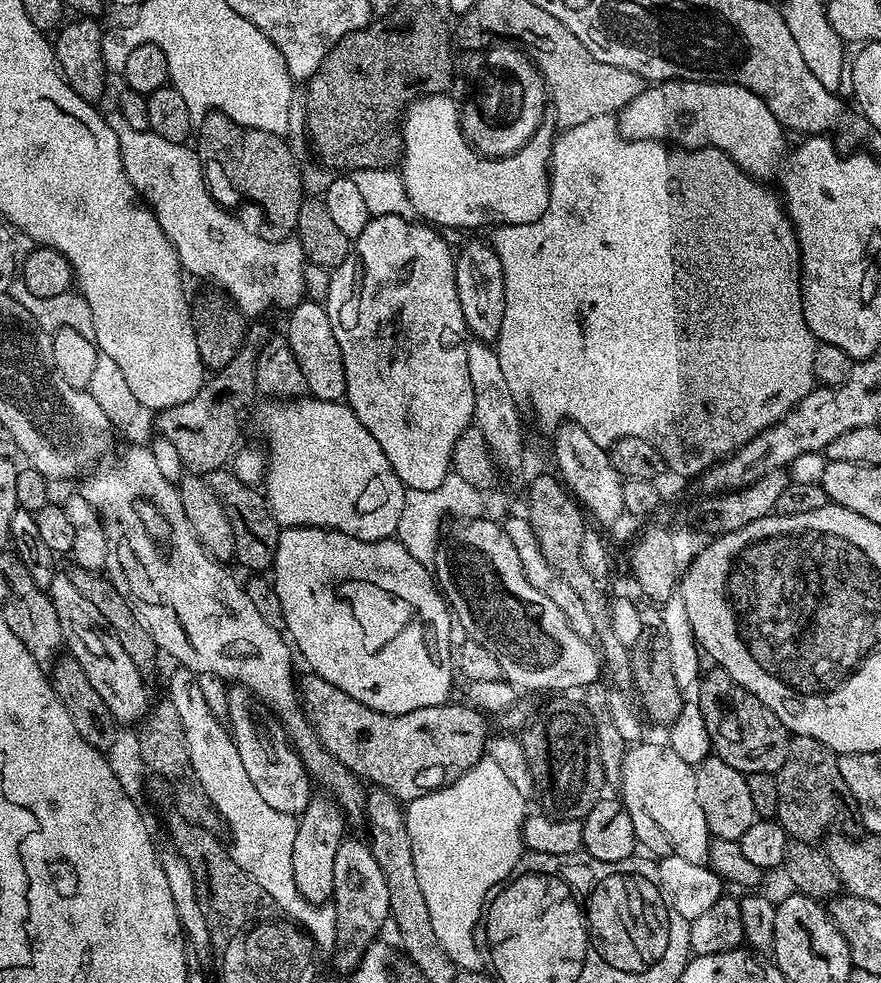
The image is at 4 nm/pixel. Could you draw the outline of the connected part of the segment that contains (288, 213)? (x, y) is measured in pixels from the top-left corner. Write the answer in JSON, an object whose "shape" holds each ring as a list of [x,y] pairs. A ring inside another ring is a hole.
{"shape":[[[209,112],[198,128],[204,148],[224,167],[224,172],[242,191],[264,211],[264,216],[280,231],[292,234],[297,231],[299,210],[305,200],[302,168],[297,156],[284,136],[275,136],[266,130],[247,128],[220,112]]]}

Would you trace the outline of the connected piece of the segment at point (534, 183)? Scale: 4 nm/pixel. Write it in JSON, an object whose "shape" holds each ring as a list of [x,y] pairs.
{"shape":[[[421,96],[413,100],[402,117],[399,130],[406,193],[414,202],[415,215],[421,221],[441,229],[487,229],[493,223],[492,216],[500,226],[529,224],[546,210],[557,124],[544,124],[544,128],[536,132],[536,140],[532,140],[520,156],[503,160],[500,164],[477,161],[472,152],[460,144],[460,135],[456,133],[456,112],[452,112],[452,104],[448,105],[443,96]]]}

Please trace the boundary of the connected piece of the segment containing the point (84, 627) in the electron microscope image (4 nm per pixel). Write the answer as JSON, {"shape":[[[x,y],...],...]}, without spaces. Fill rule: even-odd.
{"shape":[[[68,574],[53,576],[46,591],[60,619],[67,651],[82,666],[82,670],[86,670],[90,686],[98,690],[102,702],[106,702],[108,712],[116,719],[117,725],[135,725],[143,721],[150,707],[148,688],[144,685],[145,677],[138,666],[130,662],[130,654],[122,650],[122,642],[118,642],[116,631],[108,625],[98,606],[90,598],[82,598],[78,586],[74,586],[72,577]]]}

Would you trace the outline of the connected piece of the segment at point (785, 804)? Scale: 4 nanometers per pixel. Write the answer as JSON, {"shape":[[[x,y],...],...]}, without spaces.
{"shape":[[[792,736],[789,739],[788,759],[774,776],[778,790],[775,819],[787,830],[789,837],[793,841],[815,845],[817,842],[823,841],[833,830],[843,829],[840,828],[843,824],[853,823],[855,825],[857,823],[856,800],[850,794],[850,790],[842,778],[842,770],[838,770],[836,765],[837,759],[837,753],[814,738],[809,736]]]}

